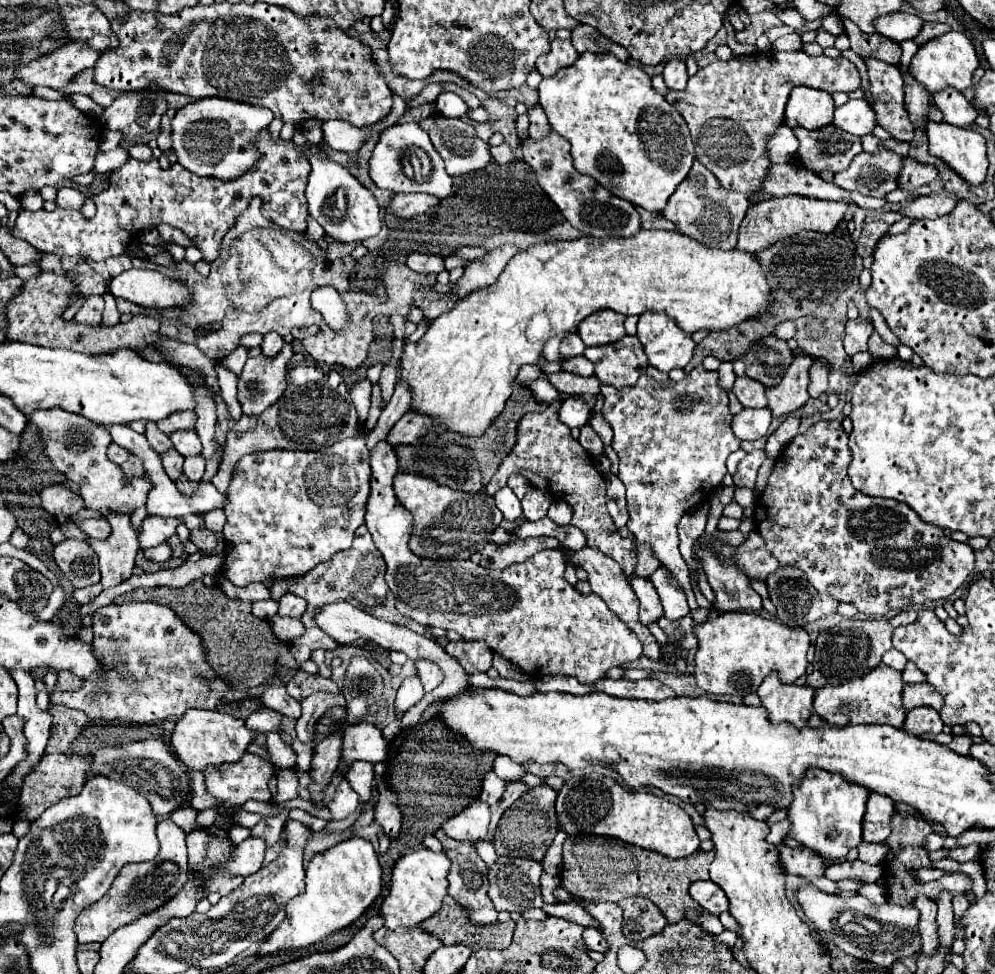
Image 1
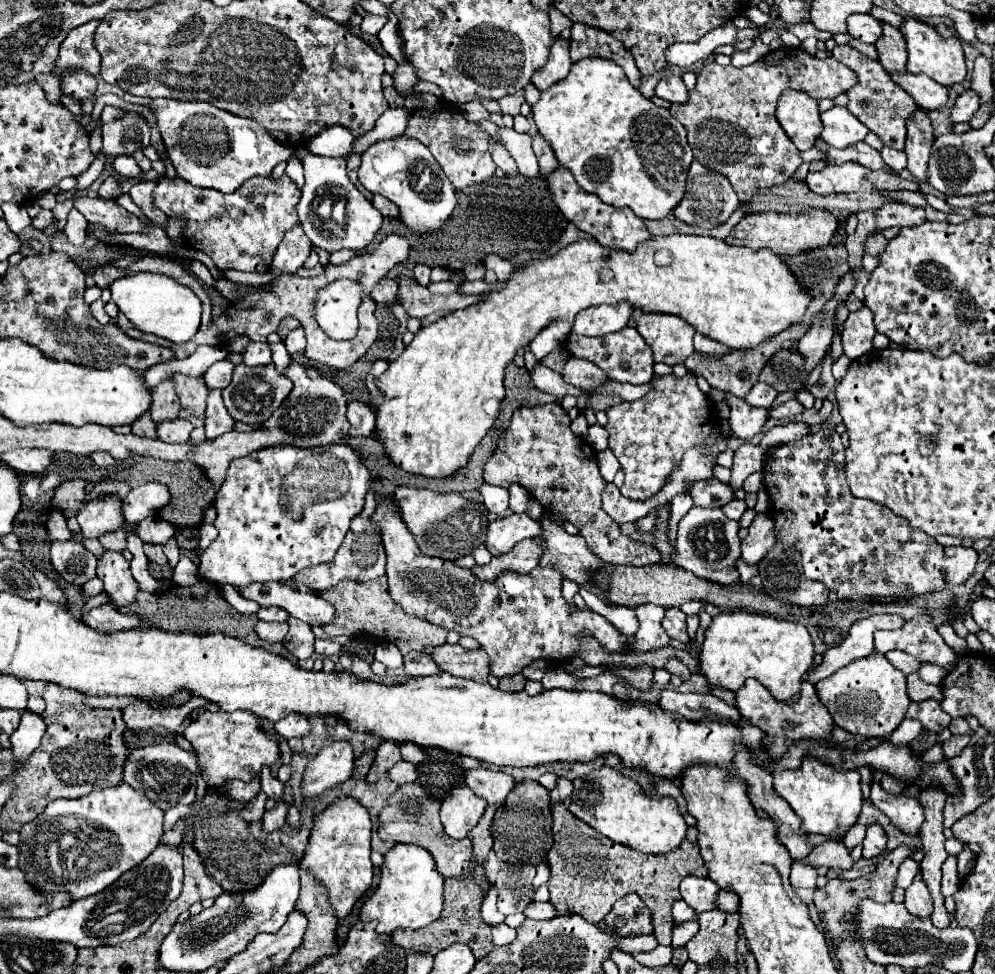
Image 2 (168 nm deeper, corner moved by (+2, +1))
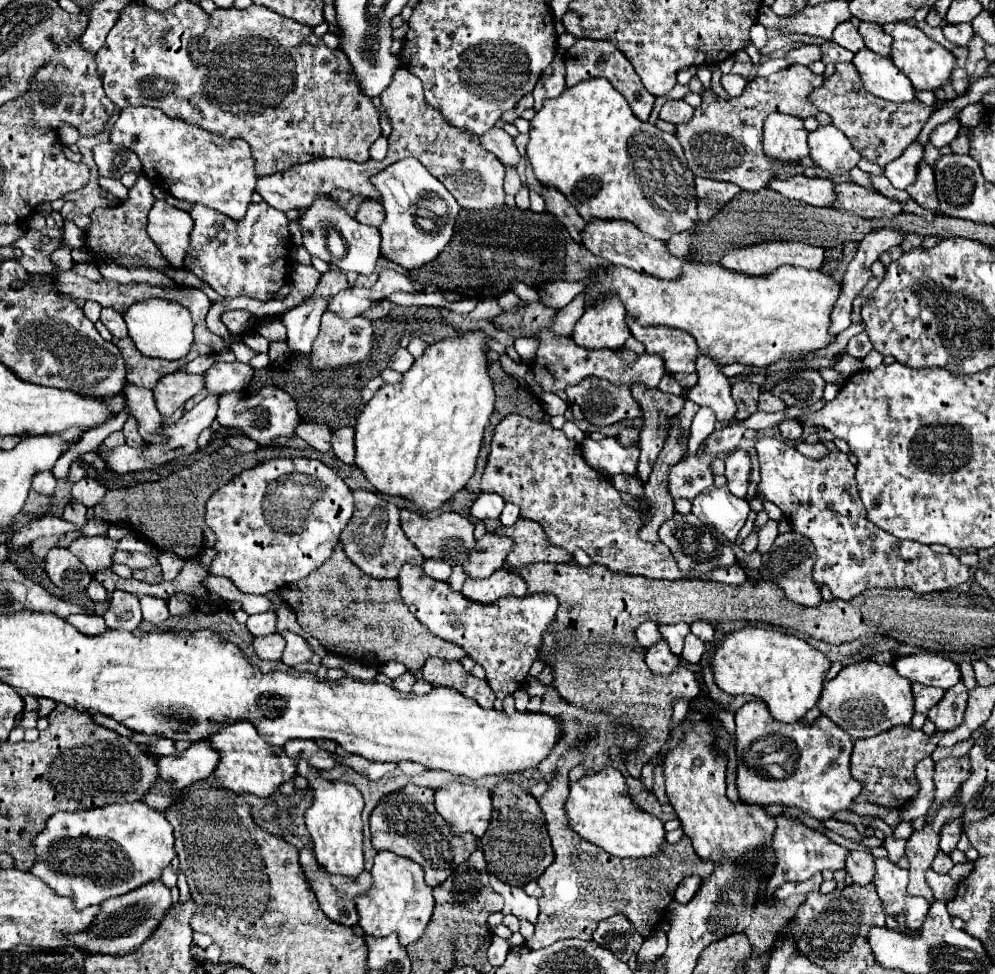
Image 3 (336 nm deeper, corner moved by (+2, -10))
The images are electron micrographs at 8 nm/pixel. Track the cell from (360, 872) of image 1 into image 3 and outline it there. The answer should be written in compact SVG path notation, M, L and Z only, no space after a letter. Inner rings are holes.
M304 759L296 761L298 775L306 777L314 789L314 803L306 811L306 829L314 841L314 853L318 863L328 871L344 877L356 879L364 871L364 851L362 851L362 809L364 799L354 785L346 783L326 783L320 779L318 771L310 767Z

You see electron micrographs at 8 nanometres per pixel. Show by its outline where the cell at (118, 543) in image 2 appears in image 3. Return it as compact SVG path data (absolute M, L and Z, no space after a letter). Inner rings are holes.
M116 551L112 555L112 561L114 563L124 563L128 565L130 569L146 569L146 567L152 567L158 563L158 551L152 551L150 555L148 553L126 553L126 551Z

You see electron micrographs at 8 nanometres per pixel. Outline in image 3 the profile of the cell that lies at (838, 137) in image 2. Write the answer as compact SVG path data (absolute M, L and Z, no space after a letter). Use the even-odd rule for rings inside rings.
M832 123L820 125L816 131L812 131L808 135L808 145L812 161L828 173L844 175L860 161L860 153L852 149L848 137L844 137L844 133L840 133L840 129L836 129Z

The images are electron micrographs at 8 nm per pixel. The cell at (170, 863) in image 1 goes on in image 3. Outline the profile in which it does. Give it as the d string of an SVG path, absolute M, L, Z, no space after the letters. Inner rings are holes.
M160 879L150 881L148 885L126 893L124 897L108 899L100 905L100 913L92 927L84 933L70 933L68 941L88 955L126 955L138 949L162 923L166 911L172 905L172 889L166 887Z

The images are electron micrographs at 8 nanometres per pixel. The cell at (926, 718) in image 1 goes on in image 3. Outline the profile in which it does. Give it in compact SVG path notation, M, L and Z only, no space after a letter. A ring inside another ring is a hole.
M960 681L952 689L948 689L938 705L934 705L928 711L928 719L936 725L938 731L946 729L956 729L956 725L962 723L964 719L964 709L966 709L966 699L968 699L968 689Z

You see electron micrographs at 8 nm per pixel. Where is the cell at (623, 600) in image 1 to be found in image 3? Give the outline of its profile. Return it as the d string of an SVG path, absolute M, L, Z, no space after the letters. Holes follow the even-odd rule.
M518 519L512 527L500 527L496 533L508 535L514 539L514 549L508 555L512 567L524 567L532 563L572 563L574 557L564 553L560 547L548 545L544 529L530 519Z

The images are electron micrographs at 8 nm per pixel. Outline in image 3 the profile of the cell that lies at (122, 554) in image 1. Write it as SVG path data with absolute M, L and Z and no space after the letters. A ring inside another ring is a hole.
M114 591L112 605L106 611L104 621L110 625L110 629L134 631L138 627L138 623L142 621L138 597L132 593L126 593L126 591Z

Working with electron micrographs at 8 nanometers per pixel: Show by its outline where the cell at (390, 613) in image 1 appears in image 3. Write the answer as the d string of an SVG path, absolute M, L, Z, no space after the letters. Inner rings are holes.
M336 545L332 559L328 559L320 569L316 569L314 573L310 573L308 577L300 579L298 583L286 585L280 593L286 603L294 609L298 623L304 627L304 631L308 631L312 637L316 637L330 653L334 655L346 655L346 657L356 657L356 659L368 659L374 657L378 663L382 661L400 661L408 671L416 673L424 667L424 663L430 657L442 657L448 661L460 661L466 653L460 645L444 641L440 637L434 637L410 611L408 607L402 603L400 595L398 595L398 583L392 579L372 579L366 577L364 573L360 573L360 569L356 565L352 565L352 561L344 555L342 545Z

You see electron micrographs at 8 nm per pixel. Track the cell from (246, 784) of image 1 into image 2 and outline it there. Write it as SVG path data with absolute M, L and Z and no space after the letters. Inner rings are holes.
M252 778L252 782L228 782L230 784L230 790L228 794L234 798L234 800L240 800L240 802L250 802L258 792L260 792L260 778Z

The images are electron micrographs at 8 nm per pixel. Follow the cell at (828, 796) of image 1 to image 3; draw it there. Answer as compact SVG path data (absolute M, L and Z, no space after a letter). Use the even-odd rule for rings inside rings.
M748 701L736 711L736 739L736 783L746 803L798 807L810 817L826 821L840 811L850 811L862 791L862 783L850 775L852 737L824 715L814 725L782 723L768 713L764 701Z

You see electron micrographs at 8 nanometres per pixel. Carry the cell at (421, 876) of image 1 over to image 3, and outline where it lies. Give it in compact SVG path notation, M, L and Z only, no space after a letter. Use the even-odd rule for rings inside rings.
M380 851L374 859L372 877L372 889L366 895L354 899L360 917L358 925L364 929L364 933L374 937L388 937L390 933L398 933L400 945L404 947L420 939L436 905L432 897L432 887L424 883L424 869L418 863L404 859L392 851Z

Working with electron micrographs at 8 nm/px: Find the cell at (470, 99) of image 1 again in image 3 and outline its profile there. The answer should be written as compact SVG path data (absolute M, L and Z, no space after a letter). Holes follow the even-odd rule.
M498 127L490 129L488 133L484 133L482 147L492 151L492 153L496 153L496 157L504 165L514 165L516 167L516 163L520 161L520 153L518 153L518 149L514 145L514 139L506 131L502 131Z

